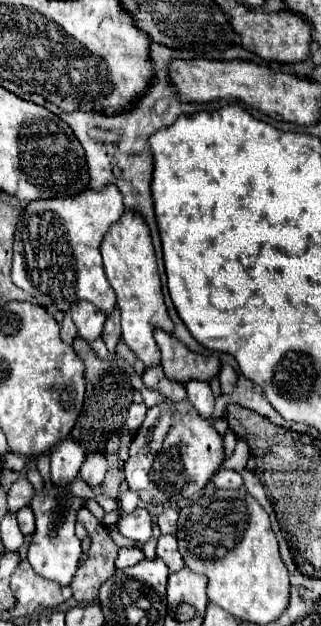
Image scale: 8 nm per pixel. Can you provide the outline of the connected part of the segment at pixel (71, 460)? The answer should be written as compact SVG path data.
M66 439L58 447L54 447L50 453L52 481L58 487L66 487L68 483L72 483L84 463L84 459L86 459L84 449L72 439Z

